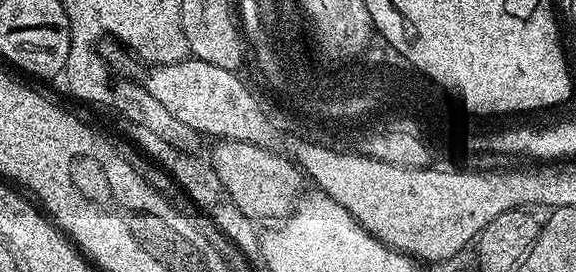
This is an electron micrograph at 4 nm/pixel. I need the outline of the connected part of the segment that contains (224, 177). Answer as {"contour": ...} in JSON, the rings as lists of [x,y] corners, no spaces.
{"contour":[[[219,140],[214,143],[215,146],[209,155],[209,161],[221,184],[224,186],[229,198],[236,202],[237,207],[246,217],[263,222],[275,222],[271,224],[279,224],[286,219],[287,215],[295,208],[297,199],[300,197],[301,191],[304,189],[304,175],[301,173],[300,167],[296,166],[290,157],[284,156],[282,153],[274,150],[266,150],[263,146],[253,146],[244,142],[229,142]]]}

